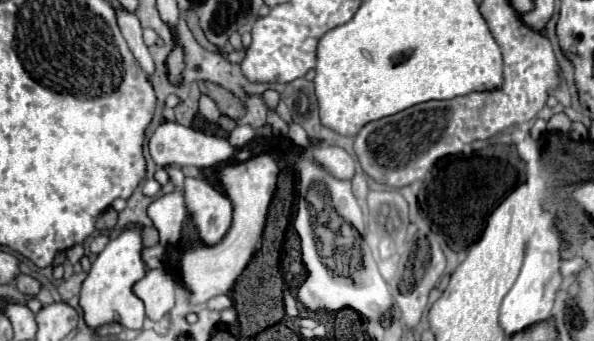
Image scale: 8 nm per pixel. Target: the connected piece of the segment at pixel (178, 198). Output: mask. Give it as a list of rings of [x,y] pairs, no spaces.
[[[165,167],[169,177],[173,179],[175,187],[171,193],[165,193],[149,203],[147,215],[153,221],[153,227],[159,231],[159,243],[175,245],[181,237],[181,225],[187,217],[185,195],[183,195],[183,173],[179,167]]]

